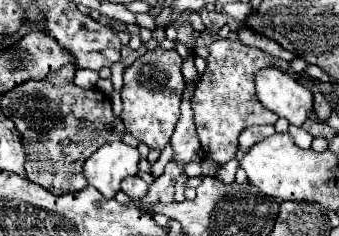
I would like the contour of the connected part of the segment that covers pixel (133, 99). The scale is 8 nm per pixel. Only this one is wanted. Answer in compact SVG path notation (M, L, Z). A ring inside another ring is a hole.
M157 48L153 52L151 64L131 64L125 68L125 82L121 90L121 120L127 132L131 132L139 142L147 144L153 150L163 150L169 144L175 124L179 120L179 104L185 90L181 64L183 58L175 50Z

